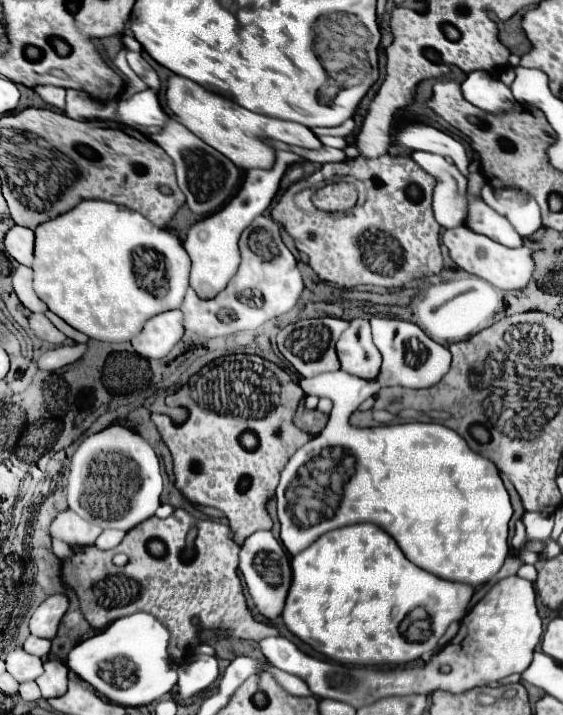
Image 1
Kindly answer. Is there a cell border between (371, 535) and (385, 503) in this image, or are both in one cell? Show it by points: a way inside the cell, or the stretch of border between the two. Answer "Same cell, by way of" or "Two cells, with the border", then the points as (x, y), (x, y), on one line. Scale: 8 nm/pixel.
Two cells, with the border (317, 540), (322, 534), (330, 532), (330, 530), (337, 530), (338, 528), (357, 523), (376, 523), (396, 540), (406, 558), (417, 566)

